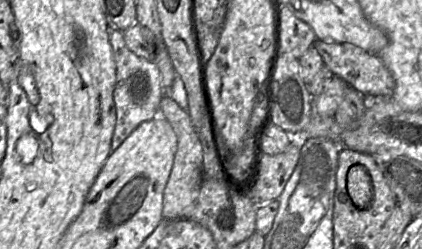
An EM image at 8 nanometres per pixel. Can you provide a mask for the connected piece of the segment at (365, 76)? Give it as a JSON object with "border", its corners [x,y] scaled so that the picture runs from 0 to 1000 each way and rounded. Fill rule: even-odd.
{"border":[[[756,157],[749,161],[742,189],[761,221],[770,265],[787,285],[789,305],[810,313],[827,345],[858,373],[863,386],[927,386],[931,378],[936,357],[934,313],[896,221],[867,209],[829,173],[799,173]]]}

